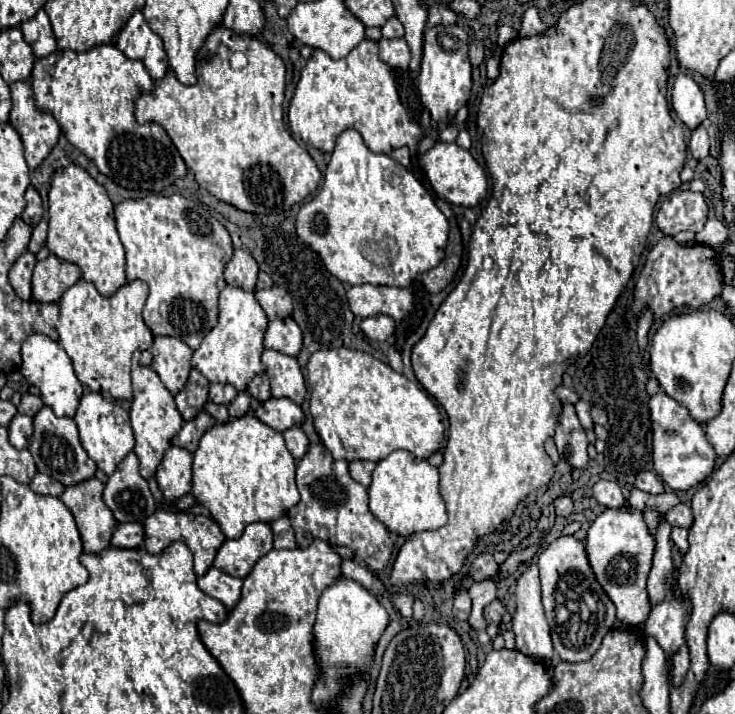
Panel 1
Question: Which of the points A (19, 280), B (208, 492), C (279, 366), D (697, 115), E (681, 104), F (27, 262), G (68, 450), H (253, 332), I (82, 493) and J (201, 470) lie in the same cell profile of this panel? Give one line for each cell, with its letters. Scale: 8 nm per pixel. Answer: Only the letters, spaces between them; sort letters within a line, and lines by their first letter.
A F
B J
C
D E
G
H
I

